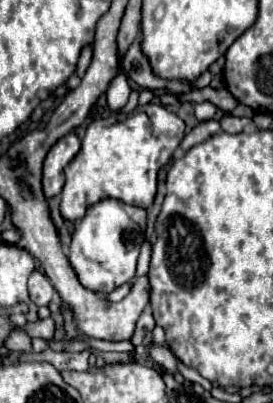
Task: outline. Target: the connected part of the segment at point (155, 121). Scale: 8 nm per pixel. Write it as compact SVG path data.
M149 103L145 111L131 115L109 115L87 127L79 155L65 167L65 187L61 191L61 217L79 221L97 201L111 197L149 209L157 195L159 171L171 161L185 137L185 123L163 105Z

